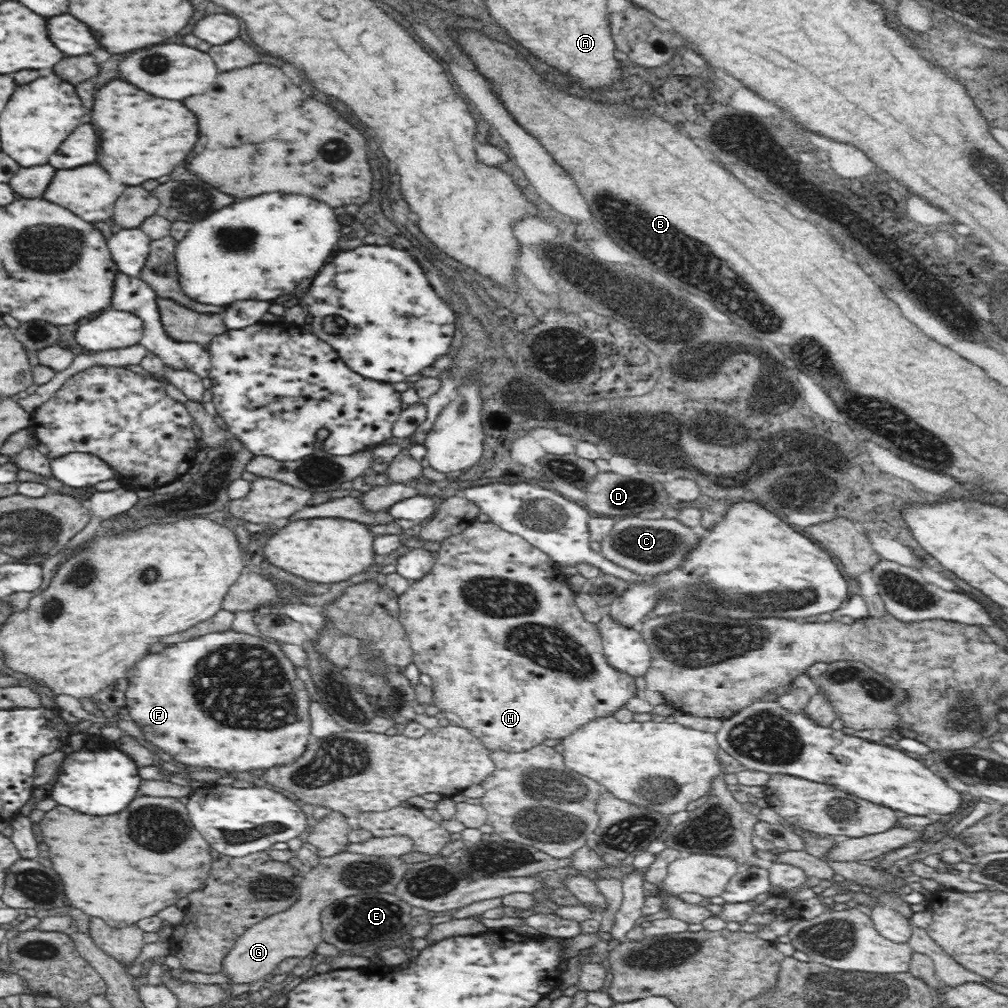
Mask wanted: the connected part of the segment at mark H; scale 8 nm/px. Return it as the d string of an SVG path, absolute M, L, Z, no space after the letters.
M490 520L475 522L459 534L444 539L437 551L438 557L432 570L420 580L413 581L399 596L399 621L411 642L413 662L421 674L432 679L434 704L450 725L470 730L491 751L525 751L550 738L569 737L574 730L596 718L613 716L630 698L639 696L635 677L610 666L603 651L597 623L588 622L583 617L575 603L575 592L568 588L567 578L558 568L557 562L552 561L545 552L532 546L526 539L502 530Z

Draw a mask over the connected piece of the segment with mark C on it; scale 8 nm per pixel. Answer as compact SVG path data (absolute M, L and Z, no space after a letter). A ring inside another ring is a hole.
M639 516L617 518L612 532L601 540L603 558L638 575L656 576L668 572L682 564L689 549L696 545L704 530L701 526L692 527L680 521L661 517L642 519Z

